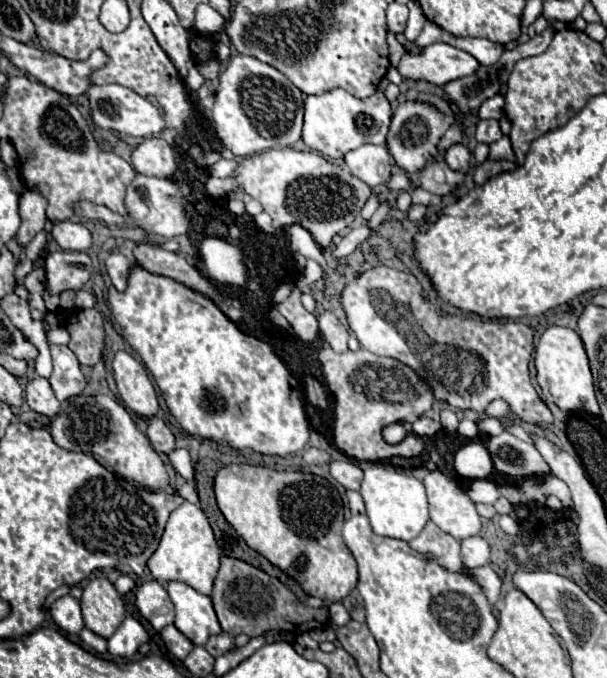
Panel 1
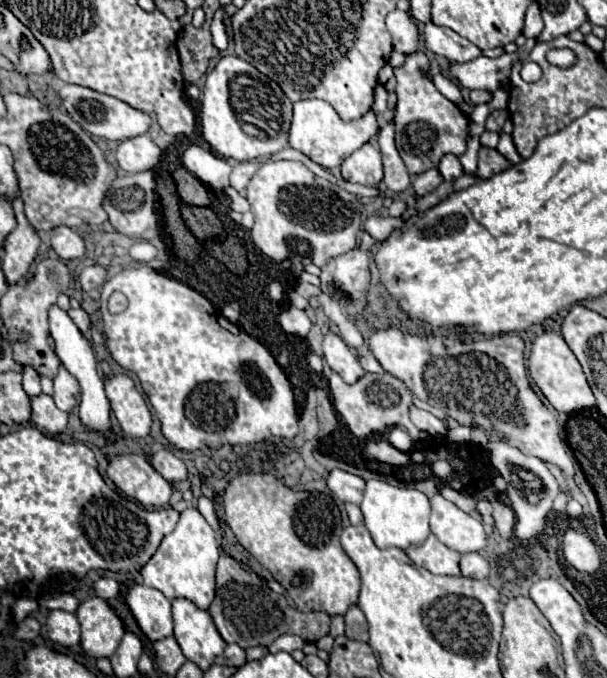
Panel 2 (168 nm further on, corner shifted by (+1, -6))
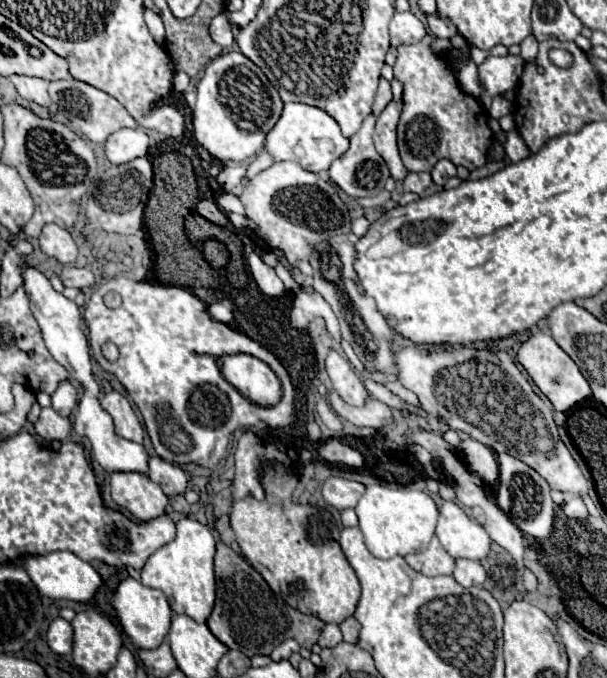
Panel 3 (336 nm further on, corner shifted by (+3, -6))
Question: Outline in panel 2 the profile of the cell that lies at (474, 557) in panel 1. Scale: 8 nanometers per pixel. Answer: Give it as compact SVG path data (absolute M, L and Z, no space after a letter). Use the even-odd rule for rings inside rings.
M469 552L461 556L461 574L465 578L485 580L489 576L489 562L479 552Z

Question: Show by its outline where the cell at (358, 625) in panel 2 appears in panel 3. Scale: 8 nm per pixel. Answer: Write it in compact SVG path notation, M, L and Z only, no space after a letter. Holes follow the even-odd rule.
M347 618L339 624L341 632L343 632L343 640L349 644L357 644L359 642L359 632L361 632L361 624L357 622L357 618Z

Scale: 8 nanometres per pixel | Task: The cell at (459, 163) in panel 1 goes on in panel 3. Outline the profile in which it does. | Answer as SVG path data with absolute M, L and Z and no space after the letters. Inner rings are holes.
M439 160L439 162L433 166L431 176L433 176L433 182L435 182L435 184L443 186L449 178L457 176L457 168L455 168L455 164L453 164L451 160Z

